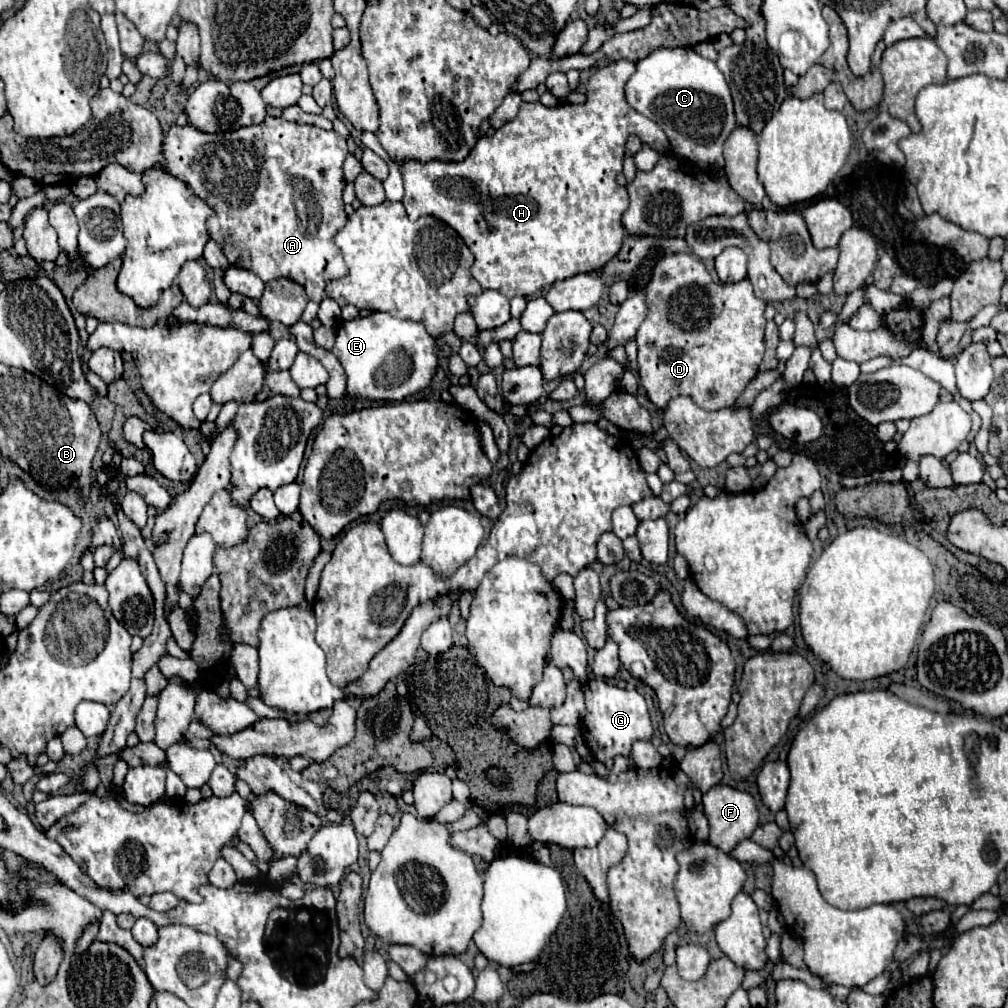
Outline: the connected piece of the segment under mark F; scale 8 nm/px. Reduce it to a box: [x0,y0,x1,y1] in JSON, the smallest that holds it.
[702,784,758,852]

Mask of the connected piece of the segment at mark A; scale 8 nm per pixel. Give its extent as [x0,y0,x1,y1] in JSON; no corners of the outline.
[160,116,348,302]

